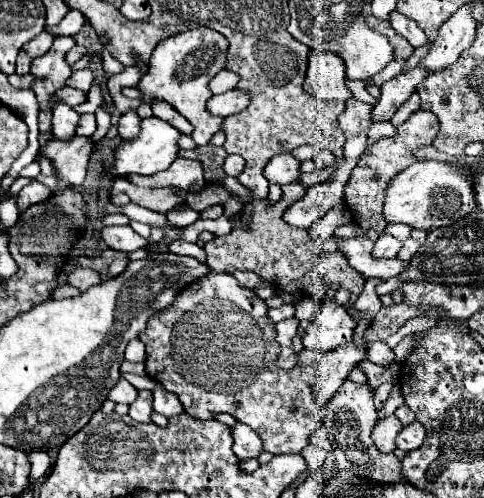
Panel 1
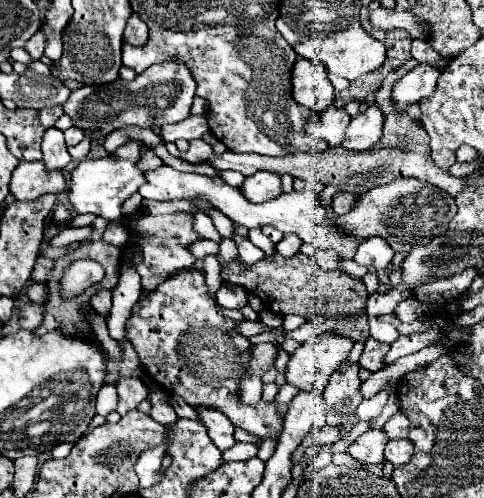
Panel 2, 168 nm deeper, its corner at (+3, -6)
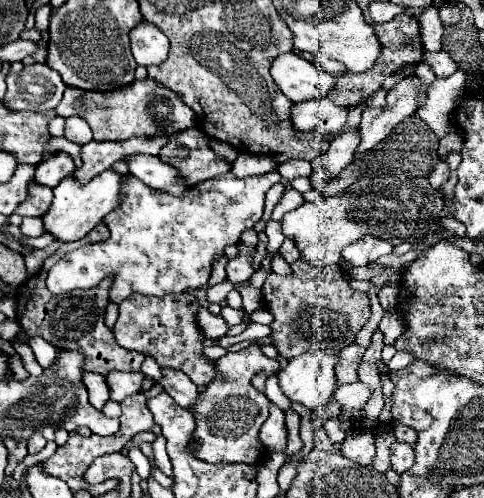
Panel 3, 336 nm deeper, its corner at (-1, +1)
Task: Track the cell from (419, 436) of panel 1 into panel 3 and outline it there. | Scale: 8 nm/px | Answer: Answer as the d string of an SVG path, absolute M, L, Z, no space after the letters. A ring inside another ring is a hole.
M394 442L390 446L390 460L392 460L392 470L402 474L406 470L410 470L410 466L414 464L414 450L410 444L404 444L404 442Z

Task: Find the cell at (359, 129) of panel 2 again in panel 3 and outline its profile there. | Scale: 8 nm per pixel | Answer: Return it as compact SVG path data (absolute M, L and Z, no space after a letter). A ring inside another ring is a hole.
M344 132L330 142L330 148L324 156L312 162L314 172L310 176L312 186L320 192L328 182L338 178L338 174L352 162L352 156L360 144L358 132Z

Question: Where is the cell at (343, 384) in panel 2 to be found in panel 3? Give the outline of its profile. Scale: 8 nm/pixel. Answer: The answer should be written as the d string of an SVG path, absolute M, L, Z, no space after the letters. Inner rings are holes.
M350 344L338 352L338 356L336 356L338 384L358 380L358 364L362 360L362 354L364 354L364 348L358 344Z

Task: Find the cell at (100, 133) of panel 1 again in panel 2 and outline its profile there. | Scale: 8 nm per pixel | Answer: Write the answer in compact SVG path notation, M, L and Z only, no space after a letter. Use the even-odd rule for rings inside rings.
M88 135L78 143L78 145L74 145L74 147L68 147L68 151L70 151L70 155L74 157L74 159L78 159L78 161L82 161L86 155L88 155L88 151L90 151L90 139L88 139Z

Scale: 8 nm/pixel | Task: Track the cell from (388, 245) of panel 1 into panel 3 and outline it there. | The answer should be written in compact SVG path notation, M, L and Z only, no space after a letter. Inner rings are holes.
M362 236L360 240L356 240L356 244L344 248L342 258L352 266L366 266L390 252L392 252L392 244L388 244L386 240L380 240L376 236Z

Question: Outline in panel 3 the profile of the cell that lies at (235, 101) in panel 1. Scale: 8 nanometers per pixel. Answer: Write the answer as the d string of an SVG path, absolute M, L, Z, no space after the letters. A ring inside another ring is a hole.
M156 136L152 140L142 140L142 138L132 138L124 142L88 142L80 150L82 166L76 170L76 180L88 182L100 172L108 170L114 162L136 154L136 152L146 152L146 154L158 154L160 148L168 142L166 136Z

